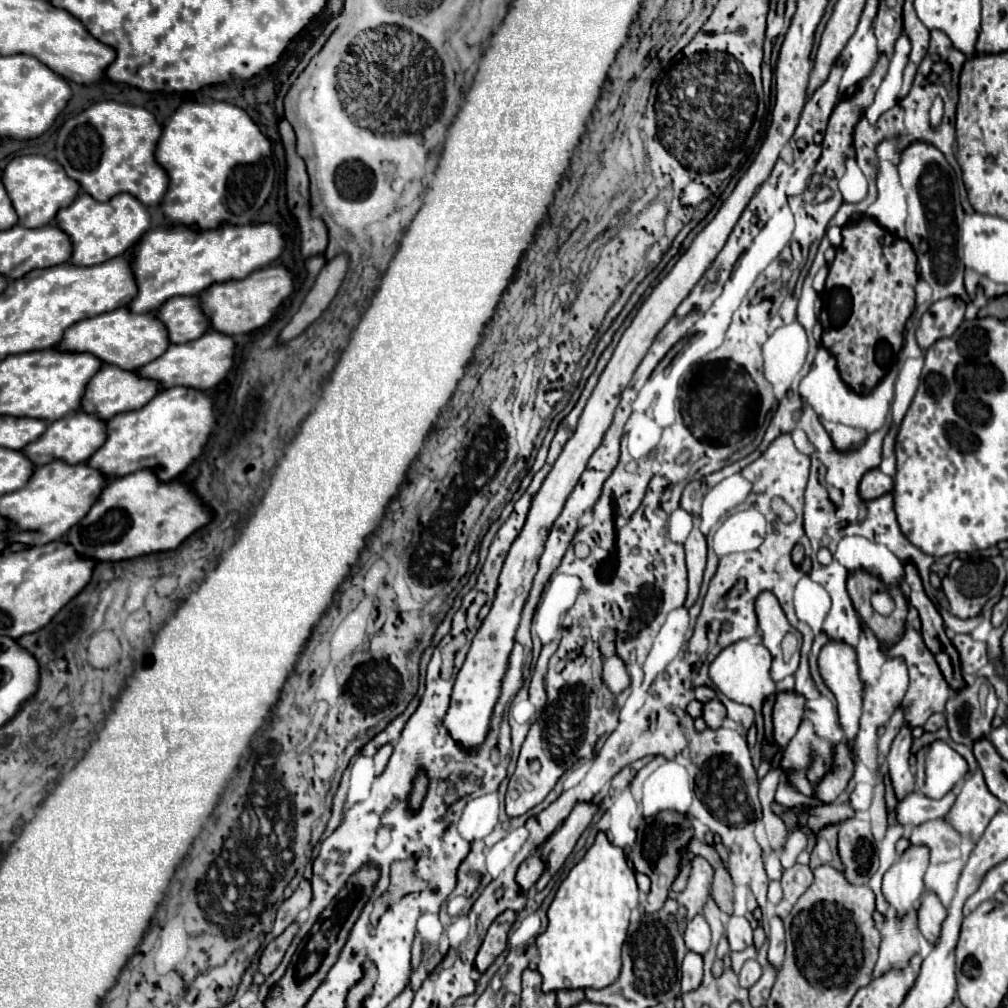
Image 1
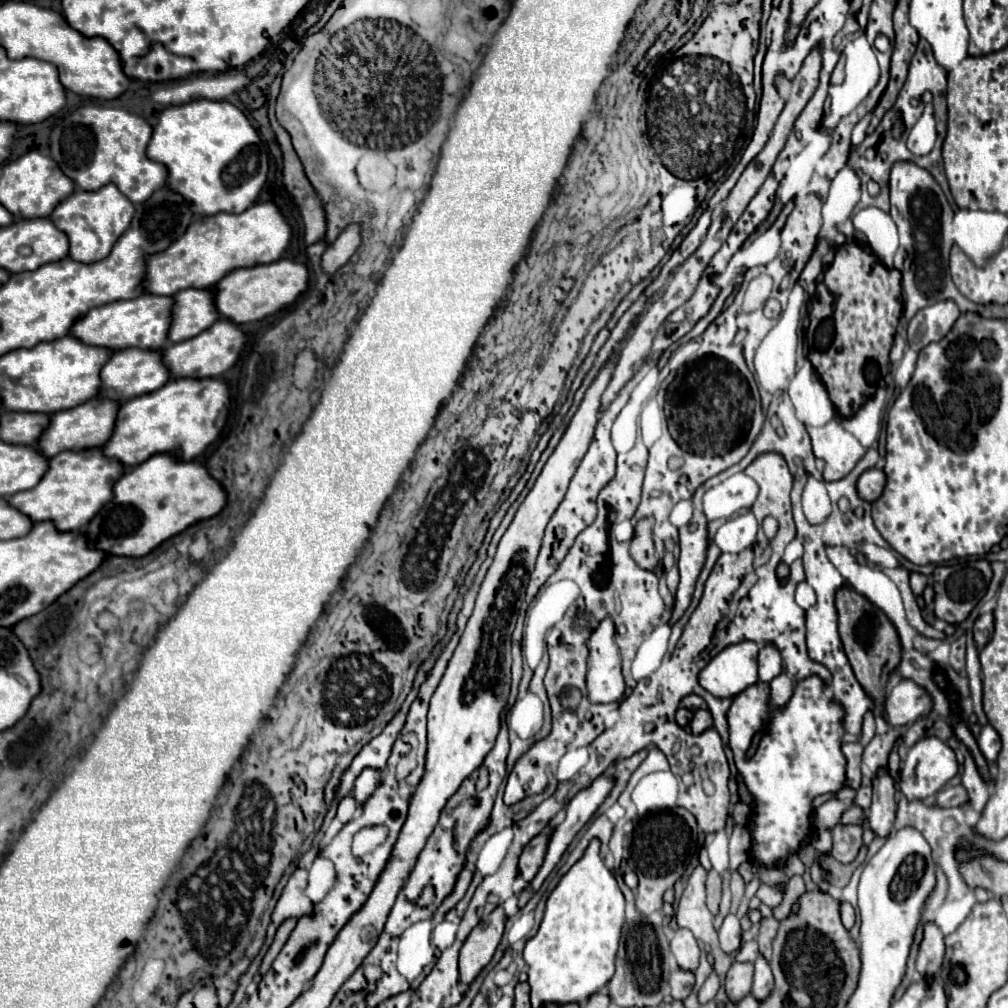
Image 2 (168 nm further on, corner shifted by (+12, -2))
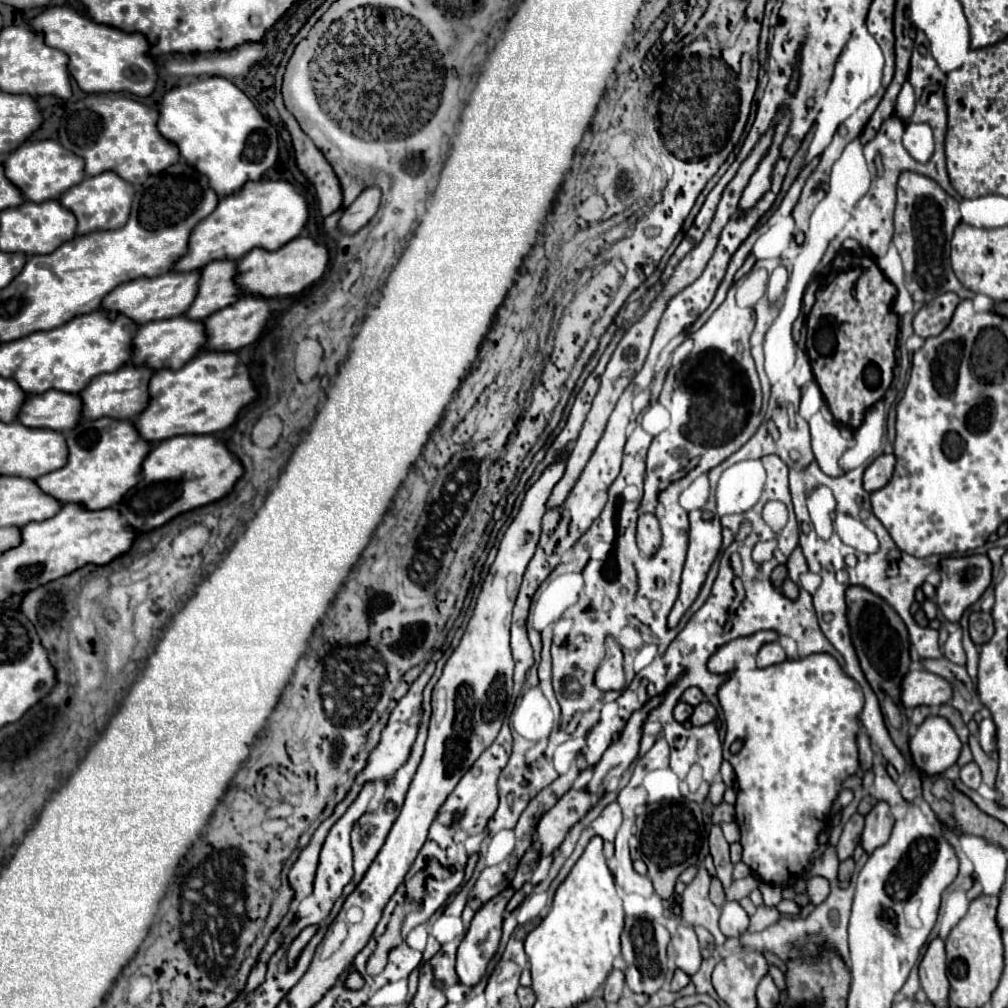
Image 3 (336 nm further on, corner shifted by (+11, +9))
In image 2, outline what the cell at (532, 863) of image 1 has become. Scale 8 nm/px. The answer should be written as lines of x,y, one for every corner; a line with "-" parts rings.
550,826
550,832
538,834
538,836
534,836
534,838
526,844
526,848
524,848
522,856
520,856
520,864
518,864
520,874
522,874
522,878
524,878
526,882
530,882
530,880
536,876
536,872
540,870
540,866
542,866
542,862
544,862
544,856
546,856
546,848
548,848
548,840
550,840
552,830
554,830
554,828

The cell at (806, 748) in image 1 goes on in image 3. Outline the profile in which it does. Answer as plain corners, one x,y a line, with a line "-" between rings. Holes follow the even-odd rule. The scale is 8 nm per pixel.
815,653
809,655
805,659
797,659
797,661
783,661
781,665
771,665
765,669
749,669
749,671
735,671
731,673
731,677
721,685
719,689
719,703
723,707
725,719
727,719
727,735
725,735
725,743
723,743
723,757
733,765
735,769
735,777
737,777
737,825
741,829
741,845
743,845
743,863
747,863
753,871
755,877
759,877
761,881
773,881
773,885
787,885
787,881
793,881
795,877
799,877
805,867
809,865
809,857
811,853
819,847
817,843
817,835
821,833
821,829
825,827
829,809
833,799
839,795
841,791
841,783
849,777
855,775
855,771
859,769
859,761
857,761
857,731
859,731
859,713
863,709
863,699
861,699
861,687
843,673
843,669
839,667
839,663
827,655
827,653
-
743,739
745,745
739,753
731,753
731,743

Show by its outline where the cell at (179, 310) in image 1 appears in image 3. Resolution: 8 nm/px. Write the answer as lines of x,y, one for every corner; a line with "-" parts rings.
213,261
201,269
197,295
185,317
193,321
203,321
211,313
233,305
243,293
233,285
233,265
235,261

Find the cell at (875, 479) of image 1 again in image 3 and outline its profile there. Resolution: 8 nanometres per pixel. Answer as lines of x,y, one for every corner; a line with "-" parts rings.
879,455
867,469
863,475
863,487
871,493
877,491
881,487
887,485
887,481
893,475
893,467
895,467
895,455

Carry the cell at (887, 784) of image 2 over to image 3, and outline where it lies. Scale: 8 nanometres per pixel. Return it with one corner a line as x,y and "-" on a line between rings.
877,801
877,805
865,815
865,831
861,835
861,843
867,853
881,847
889,839
891,829
893,829
893,821
895,819
893,819
889,803

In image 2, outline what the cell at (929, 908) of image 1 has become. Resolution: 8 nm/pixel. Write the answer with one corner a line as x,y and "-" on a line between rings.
936,924
924,926
924,940
916,958
916,970
930,982
936,978
940,964
944,960
944,936

